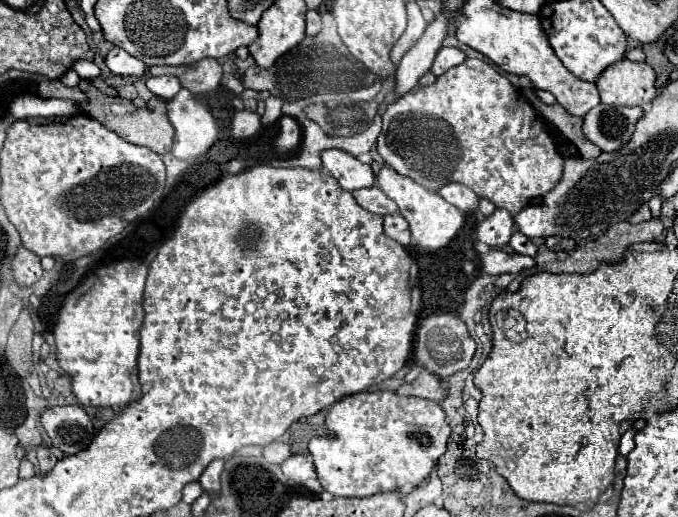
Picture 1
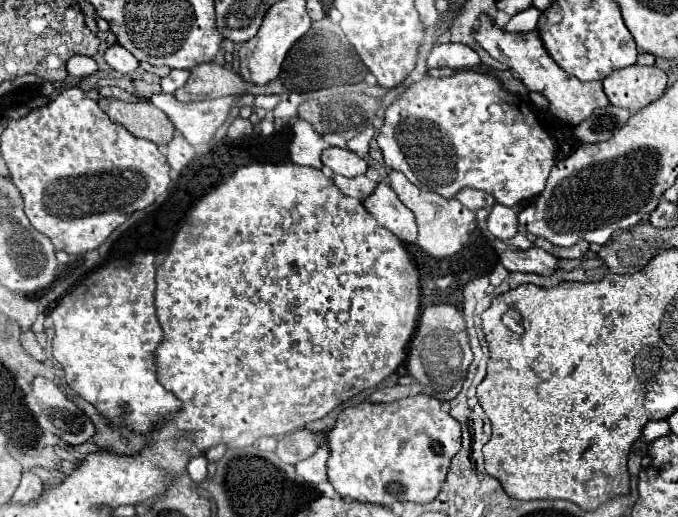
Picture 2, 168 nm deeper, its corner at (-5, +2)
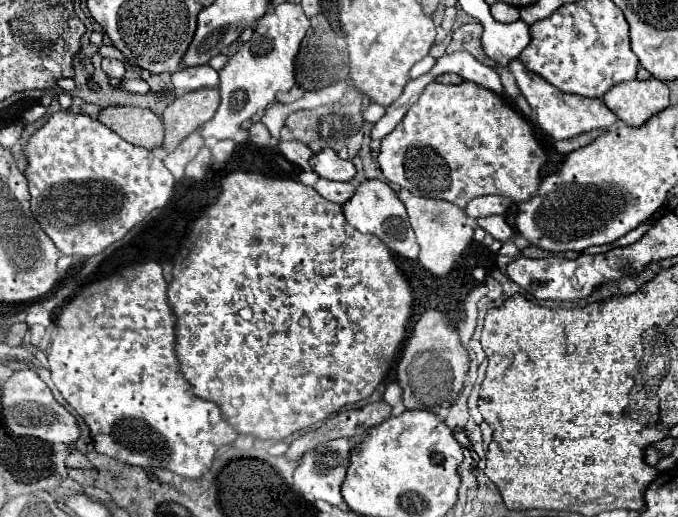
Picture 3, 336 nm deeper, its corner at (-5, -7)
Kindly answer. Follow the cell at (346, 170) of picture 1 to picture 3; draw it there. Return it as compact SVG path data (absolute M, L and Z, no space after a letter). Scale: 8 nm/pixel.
M322 149L320 153L310 157L310 167L324 179L330 181L350 181L356 175L352 161L340 159L332 149Z

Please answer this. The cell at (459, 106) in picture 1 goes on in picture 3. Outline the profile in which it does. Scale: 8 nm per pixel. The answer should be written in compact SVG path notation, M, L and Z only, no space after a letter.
M432 81L426 85L420 99L408 109L396 129L382 139L378 153L378 165L388 181L414 195L452 201L462 209L468 201L480 195L504 195L512 197L516 203L528 201L540 187L540 169L544 163L546 153L534 139L528 121L522 119L502 97L470 81L460 85Z

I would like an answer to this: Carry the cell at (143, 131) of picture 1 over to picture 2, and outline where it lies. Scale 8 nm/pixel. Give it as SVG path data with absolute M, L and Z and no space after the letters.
M100 98L100 108L116 124L122 124L136 138L146 138L160 144L168 144L174 138L174 124L170 118L150 102L122 102L116 98Z

